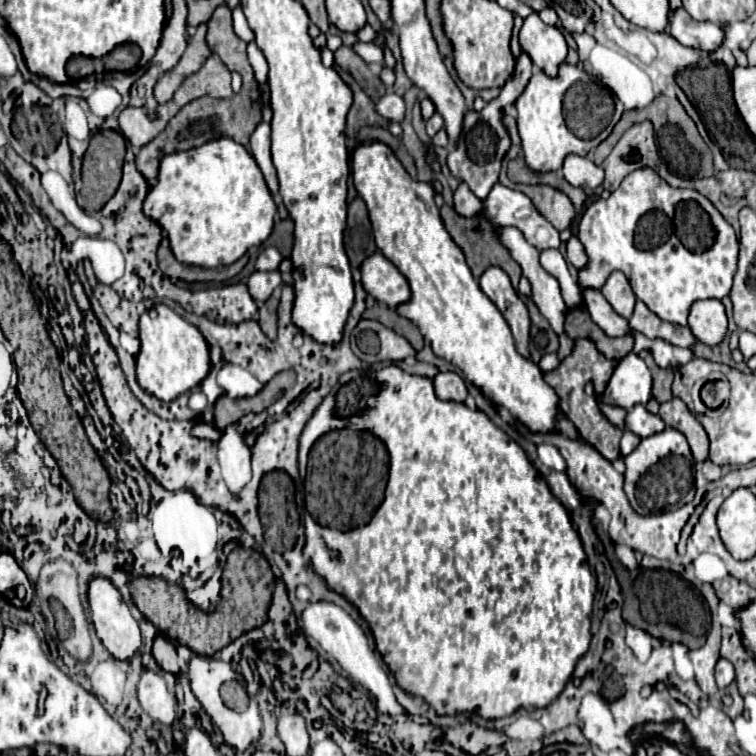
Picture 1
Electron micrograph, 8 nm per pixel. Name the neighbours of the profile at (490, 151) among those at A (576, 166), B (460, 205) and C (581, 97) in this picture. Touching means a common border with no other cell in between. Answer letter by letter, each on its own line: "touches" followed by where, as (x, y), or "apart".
A: apart
B: touches (471, 191)
C: touches (525, 87)

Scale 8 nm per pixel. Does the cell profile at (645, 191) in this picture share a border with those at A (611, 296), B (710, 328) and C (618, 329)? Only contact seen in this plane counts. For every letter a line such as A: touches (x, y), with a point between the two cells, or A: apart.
A: touches (627, 280)
B: touches (698, 300)
C: touches (591, 288)

